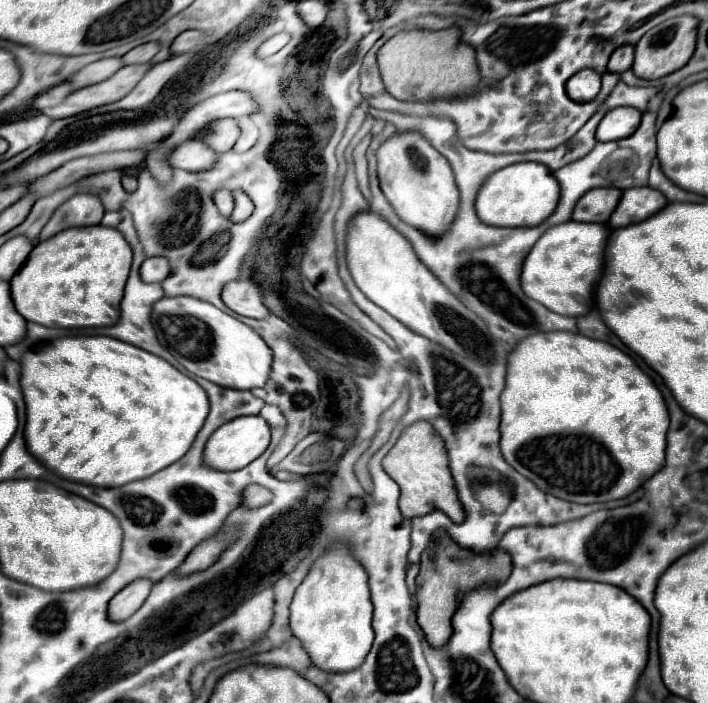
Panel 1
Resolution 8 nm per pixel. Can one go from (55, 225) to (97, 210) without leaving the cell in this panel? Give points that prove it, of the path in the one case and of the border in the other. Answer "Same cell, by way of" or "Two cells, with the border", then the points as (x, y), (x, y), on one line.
Same cell, by way of (85, 221)

